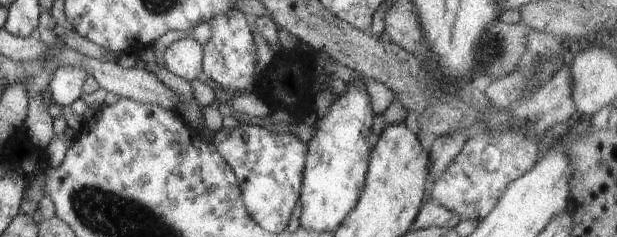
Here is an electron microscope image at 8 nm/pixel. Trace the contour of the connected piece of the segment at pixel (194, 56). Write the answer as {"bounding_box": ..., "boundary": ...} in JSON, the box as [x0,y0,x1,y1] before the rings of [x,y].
{"bounding_box":[164,38,204,81],"boundary":[[[194,38],[172,42],[164,52],[165,69],[186,81],[194,81],[203,72],[204,48]]]}

